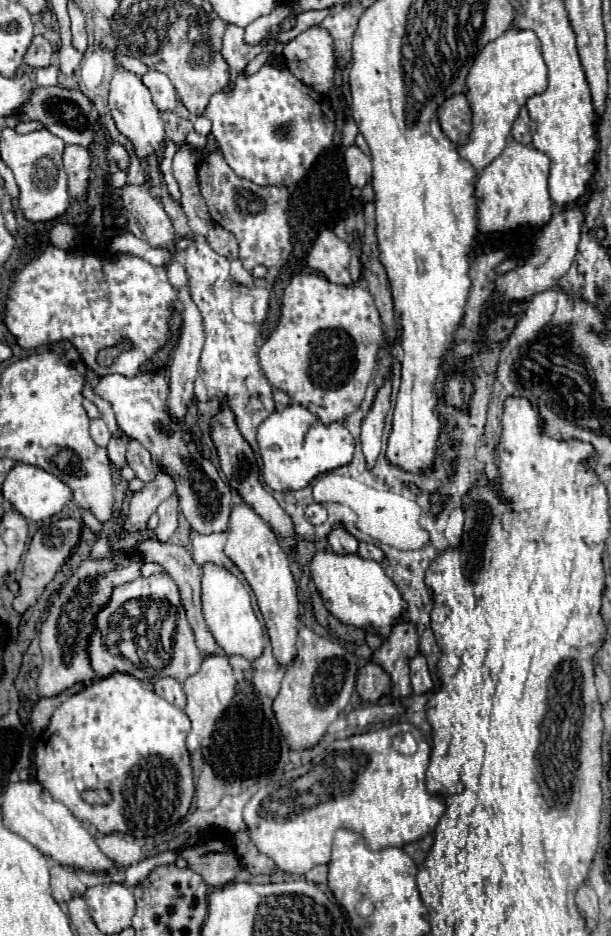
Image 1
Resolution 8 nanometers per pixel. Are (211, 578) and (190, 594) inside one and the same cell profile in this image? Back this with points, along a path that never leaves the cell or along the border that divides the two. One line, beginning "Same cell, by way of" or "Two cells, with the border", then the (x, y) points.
Two cells, with the border (201, 567), (200, 582), (203, 615), (206, 624), (210, 629), (210, 632), (212, 632), (214, 638), (216, 639), (220, 652)

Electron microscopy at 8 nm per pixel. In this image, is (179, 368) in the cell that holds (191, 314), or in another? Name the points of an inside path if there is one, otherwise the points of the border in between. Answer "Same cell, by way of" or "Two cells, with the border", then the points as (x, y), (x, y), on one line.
Same cell, by way of (185, 341)

